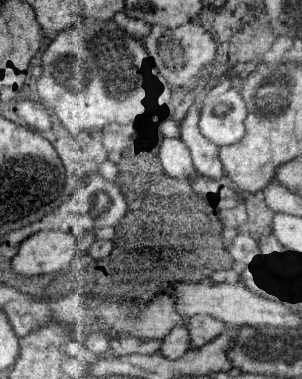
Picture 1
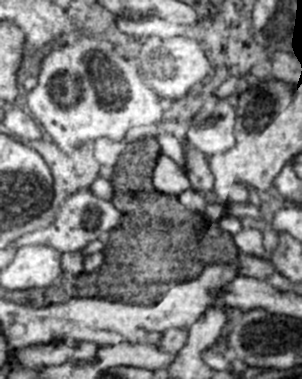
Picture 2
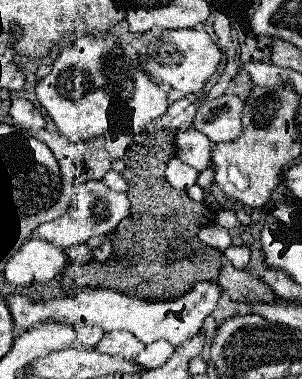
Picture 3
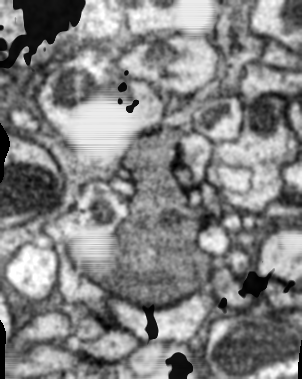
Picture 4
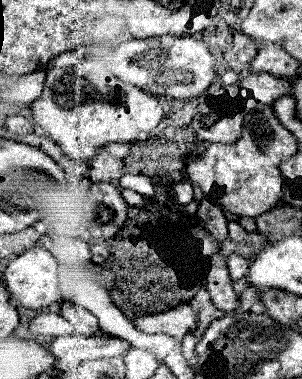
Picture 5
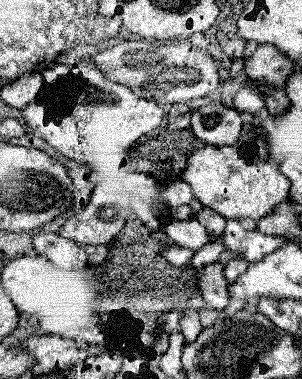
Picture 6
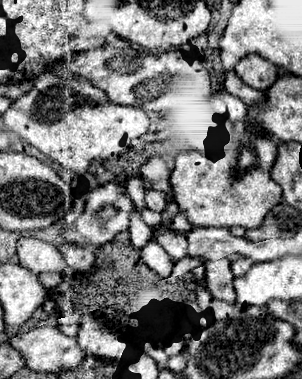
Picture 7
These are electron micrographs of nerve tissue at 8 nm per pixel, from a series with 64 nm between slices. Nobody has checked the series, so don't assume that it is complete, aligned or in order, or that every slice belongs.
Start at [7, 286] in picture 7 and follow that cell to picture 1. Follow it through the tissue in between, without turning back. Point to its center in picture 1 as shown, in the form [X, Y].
[49, 251]

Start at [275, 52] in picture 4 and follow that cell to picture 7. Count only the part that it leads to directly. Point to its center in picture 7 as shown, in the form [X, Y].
[260, 73]

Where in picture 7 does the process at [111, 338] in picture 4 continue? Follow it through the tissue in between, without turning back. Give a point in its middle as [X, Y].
[46, 350]

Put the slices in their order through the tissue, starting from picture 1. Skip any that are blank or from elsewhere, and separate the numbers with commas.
1, 2, 3, 4, 5, 6, 7

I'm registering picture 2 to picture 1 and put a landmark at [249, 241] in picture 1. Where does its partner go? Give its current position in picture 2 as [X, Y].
[258, 230]

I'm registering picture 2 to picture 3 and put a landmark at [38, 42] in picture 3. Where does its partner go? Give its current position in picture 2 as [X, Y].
[29, 53]

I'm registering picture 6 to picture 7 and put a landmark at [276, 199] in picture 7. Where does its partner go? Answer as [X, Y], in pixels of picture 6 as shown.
[286, 194]

